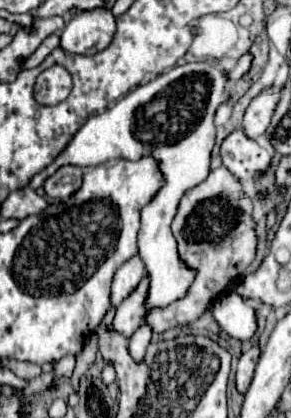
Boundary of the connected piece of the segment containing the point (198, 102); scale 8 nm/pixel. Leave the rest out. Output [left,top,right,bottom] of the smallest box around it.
[27,62,227,308]

